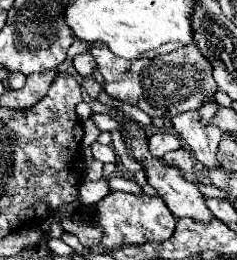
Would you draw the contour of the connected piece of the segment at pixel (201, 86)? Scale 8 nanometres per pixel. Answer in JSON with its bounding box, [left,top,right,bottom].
[91,43,219,119]

